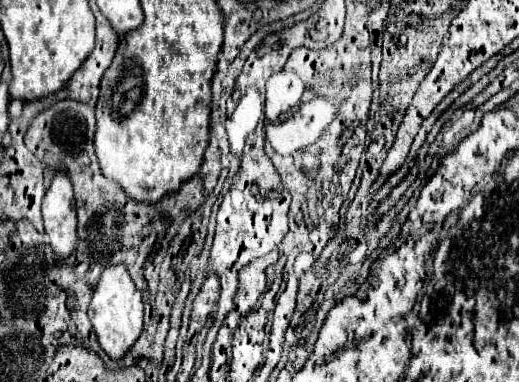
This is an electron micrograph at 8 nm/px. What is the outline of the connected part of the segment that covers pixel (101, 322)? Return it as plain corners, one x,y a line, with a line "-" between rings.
111,265
103,271
91,305
89,305
89,319
93,323
93,329
99,337
99,343
103,347
103,351
113,359
121,359
131,345
139,339
141,329
143,329
143,301
141,301
141,293
135,287
133,279
127,273
125,265

